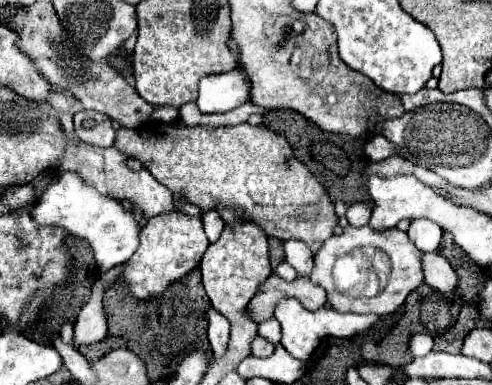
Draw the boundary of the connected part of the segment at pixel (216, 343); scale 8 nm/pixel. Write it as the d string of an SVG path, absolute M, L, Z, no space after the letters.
M208 310L208 338L210 338L210 346L214 350L214 358L222 358L226 354L228 348L228 340L230 340L230 322L220 316L216 310Z

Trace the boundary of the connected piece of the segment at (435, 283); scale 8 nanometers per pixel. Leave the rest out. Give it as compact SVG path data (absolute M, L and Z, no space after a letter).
M438 252L424 254L424 278L432 290L436 290L444 296L454 296L456 286L458 286L456 270Z

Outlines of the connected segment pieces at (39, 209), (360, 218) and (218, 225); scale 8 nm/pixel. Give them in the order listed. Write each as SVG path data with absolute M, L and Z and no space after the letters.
M64 172L46 186L46 192L42 192L38 204L32 210L32 218L40 224L64 226L72 236L88 240L102 274L118 264L128 262L138 248L140 226L134 214L124 210L124 206L114 198L102 196L98 190L92 190L92 186L80 182L80 176L72 172Z
M352 204L352 206L348 208L348 212L346 212L346 218L348 218L350 226L360 228L360 226L368 224L368 218L370 218L370 208L368 208L366 204Z
M208 210L208 212L204 212L204 216L202 216L202 224L204 224L204 232L206 232L206 236L208 236L210 242L216 242L216 240L220 238L224 226L226 226L224 220L220 218L220 214L218 214L216 210Z

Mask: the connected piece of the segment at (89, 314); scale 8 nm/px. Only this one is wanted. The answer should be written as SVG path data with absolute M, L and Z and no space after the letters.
M94 292L90 300L82 306L78 320L74 324L74 344L100 342L108 334L108 318L102 304L102 292Z

